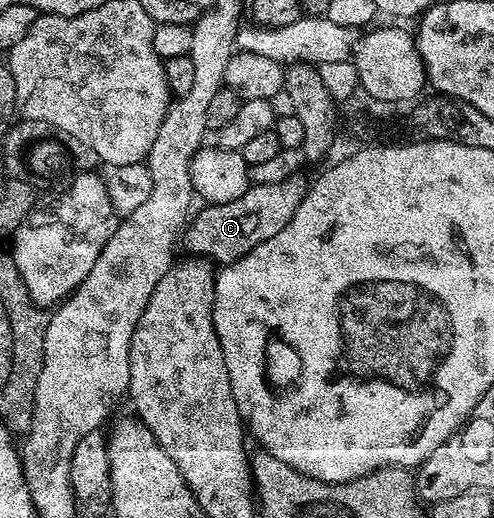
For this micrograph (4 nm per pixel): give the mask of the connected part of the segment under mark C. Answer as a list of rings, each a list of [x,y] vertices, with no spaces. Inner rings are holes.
[[[299,173],[278,184],[252,184],[247,192],[238,196],[238,200],[230,200],[226,204],[208,204],[203,207],[205,210],[197,209],[183,231],[182,246],[184,242],[189,255],[207,256],[216,264],[237,262],[246,256],[246,252],[258,248],[262,240],[278,236],[278,232],[290,224],[310,185],[309,179],[304,177],[303,173]]]

